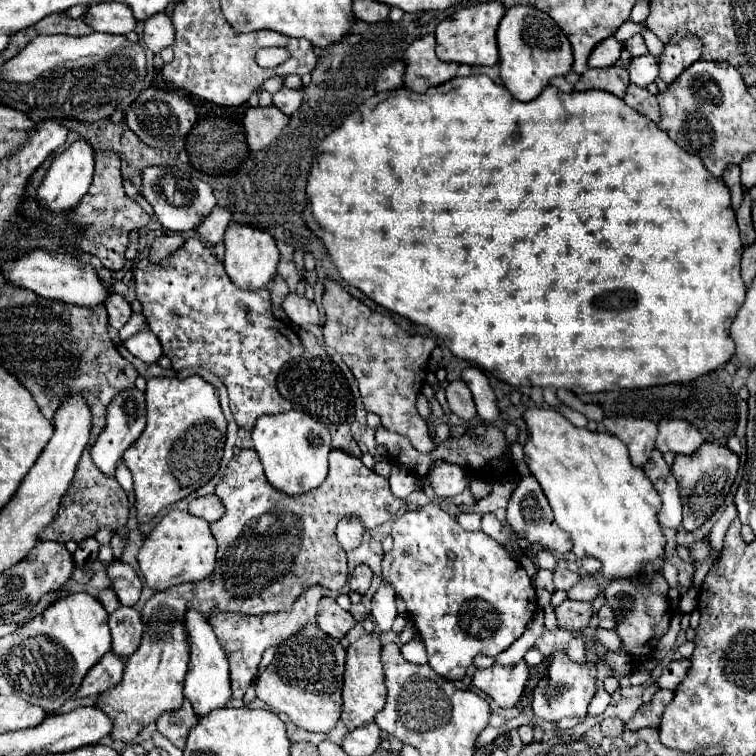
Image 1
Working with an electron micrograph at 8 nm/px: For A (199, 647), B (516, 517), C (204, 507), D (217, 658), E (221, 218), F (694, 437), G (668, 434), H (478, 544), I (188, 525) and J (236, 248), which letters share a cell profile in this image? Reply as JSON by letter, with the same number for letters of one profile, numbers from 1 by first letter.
{"A":1,"B":2,"C":3,"D":1,"E":4,"F":5,"G":5,"H":6,"I":7,"J":8}

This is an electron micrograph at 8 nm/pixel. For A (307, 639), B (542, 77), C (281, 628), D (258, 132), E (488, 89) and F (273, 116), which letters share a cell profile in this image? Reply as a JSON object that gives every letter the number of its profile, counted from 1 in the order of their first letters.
{"A":1,"B":2,"C":3,"D":4,"E":5,"F":4}

